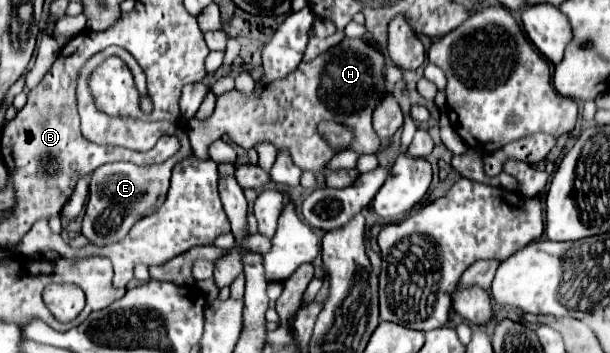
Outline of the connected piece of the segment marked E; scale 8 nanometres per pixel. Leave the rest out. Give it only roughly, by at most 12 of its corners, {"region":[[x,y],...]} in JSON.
{"region":[[106,163],[92,173],[82,233],[120,241],[164,203],[172,167]]}

